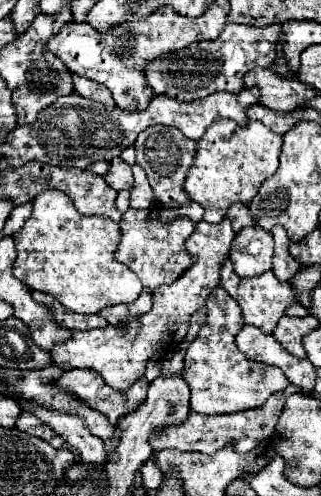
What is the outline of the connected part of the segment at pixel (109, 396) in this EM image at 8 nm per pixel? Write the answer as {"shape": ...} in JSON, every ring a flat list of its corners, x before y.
{"shape":[[87,368,65,370,53,384,57,384,57,388,67,394,75,394,89,408,107,416,111,426,117,426,121,416,137,410,145,402,147,386,149,386,149,382,143,378,135,382,129,390,119,392,109,388,95,370,87,370]]}

